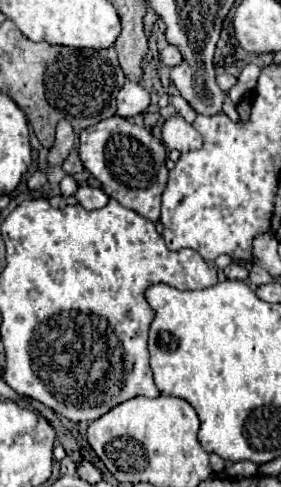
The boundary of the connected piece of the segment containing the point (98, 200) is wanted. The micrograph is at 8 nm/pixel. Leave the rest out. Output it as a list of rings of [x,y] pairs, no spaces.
[[[90,186],[78,188],[78,192],[74,194],[74,198],[76,198],[78,204],[82,204],[86,210],[102,208],[102,206],[108,204],[108,200],[110,200],[110,198],[104,194],[102,188],[90,188]]]

